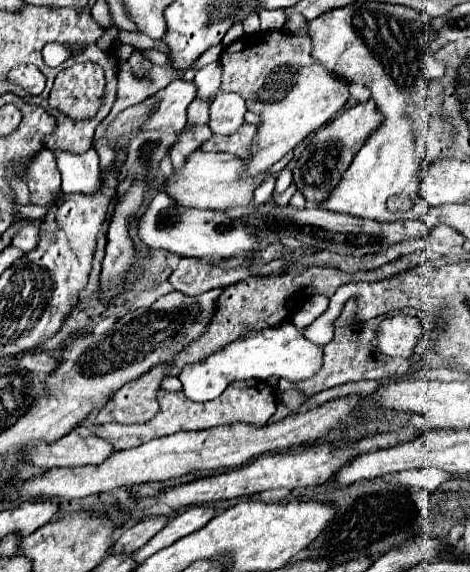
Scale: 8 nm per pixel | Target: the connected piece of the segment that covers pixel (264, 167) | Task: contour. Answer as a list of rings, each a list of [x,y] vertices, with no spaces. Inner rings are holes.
[[[266,31],[256,37],[246,35],[224,49],[220,63],[224,71],[222,91],[238,93],[246,101],[248,111],[260,117],[242,177],[266,173],[312,131],[326,125],[348,101],[348,83],[336,81],[336,77],[310,57],[310,37],[296,37],[282,31]]]

